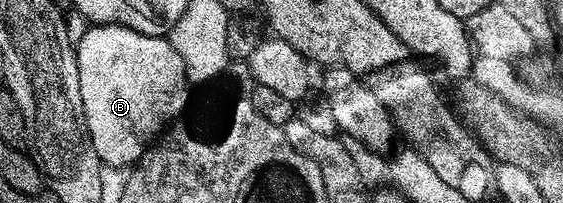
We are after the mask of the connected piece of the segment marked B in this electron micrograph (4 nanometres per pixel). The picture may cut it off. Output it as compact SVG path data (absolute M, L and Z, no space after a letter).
M99 23L86 28L81 40L76 40L75 50L79 65L79 93L83 97L83 113L89 135L93 138L95 153L102 164L125 169L136 164L145 154L151 140L174 114L172 111L177 103L177 94L181 91L181 79L183 83L186 76L185 66L168 38L161 35L144 35L118 23Z

